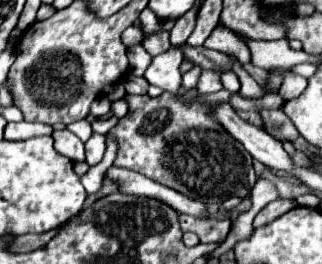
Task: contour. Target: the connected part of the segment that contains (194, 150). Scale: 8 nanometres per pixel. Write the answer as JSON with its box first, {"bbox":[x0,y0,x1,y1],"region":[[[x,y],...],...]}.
{"bbox":[110,89,256,203],"region":[[[226,89],[192,103],[182,103],[168,93],[154,99],[150,95],[128,95],[130,113],[110,131],[118,141],[114,167],[142,173],[202,203],[218,203],[232,195],[246,197],[256,183],[252,157],[240,141],[210,117],[210,111],[220,103],[230,103],[230,97],[232,93]]]}

